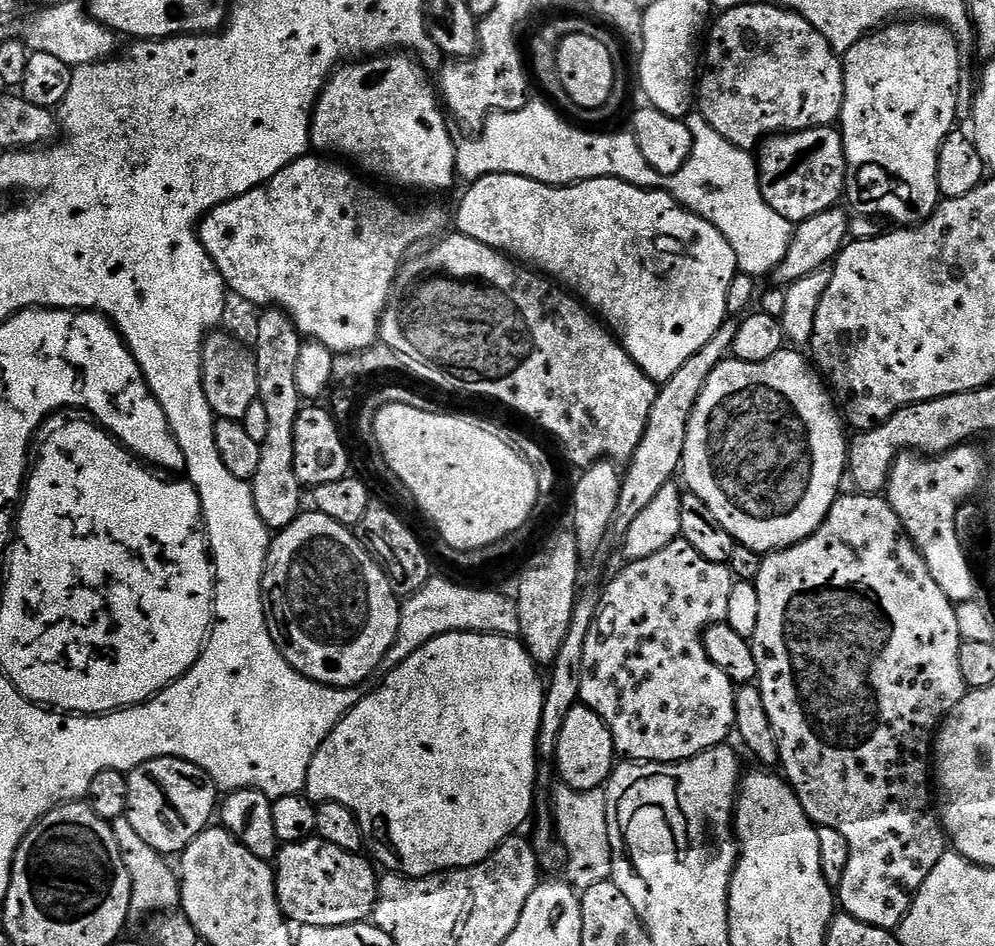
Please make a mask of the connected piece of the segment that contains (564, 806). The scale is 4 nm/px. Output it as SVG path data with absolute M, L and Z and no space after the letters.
M557 783L552 794L550 810L556 825L558 843L564 847L567 883L582 894L598 882L612 878L612 851L610 850L610 826L608 822L608 795L605 789L594 791L574 790L568 784Z

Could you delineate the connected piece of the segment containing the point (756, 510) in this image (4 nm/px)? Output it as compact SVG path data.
M785 350L774 354L774 358L757 364L742 362L735 358L722 361L710 374L688 423L684 463L682 465L682 477L684 476L685 480L683 480L683 483L686 488L686 483L688 483L687 491L696 496L702 503L711 507L716 521L726 530L730 530L730 534L735 538L737 544L761 554L779 552L781 548L789 548L792 544L802 542L810 534L814 534L822 521L828 517L828 511L832 508L836 497L841 495L840 479L843 476L845 479L846 469L848 468L850 440L849 437L844 437L845 421L834 403L833 393L826 387L825 381L814 371L813 365L807 359L805 360L798 353Z

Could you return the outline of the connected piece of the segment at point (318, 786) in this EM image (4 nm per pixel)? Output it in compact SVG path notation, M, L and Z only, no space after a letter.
M447 632L438 638L434 638L430 642L426 642L426 646L422 646L418 650L414 650L414 654L410 654L410 658L406 658L406 662L402 662L402 666L391 669L387 674L388 677L373 690L372 693L361 695L358 706L351 708L347 714L338 722L338 726L334 726L334 730L326 738L326 742L322 742L322 746L318 750L318 754L314 754L314 758L310 762L310 770L308 771L308 787L306 795L313 802L338 802L342 806L346 806L358 818L360 828L364 832L367 851L372 851L377 865L385 864L387 871L392 874L401 876L433 876L436 872L448 872L451 868L465 868L466 866L474 866L478 862L485 860L497 846L500 845L507 836L517 835L521 831L520 828L524 823L529 823L530 817L534 812L536 800L536 784L538 785L538 757L536 755L536 739L540 733L540 723L542 722L542 706L544 705L544 693L546 691L545 681L540 681L538 673L538 665L532 656L528 653L528 649L524 647L519 639L511 636L488 636L485 632Z

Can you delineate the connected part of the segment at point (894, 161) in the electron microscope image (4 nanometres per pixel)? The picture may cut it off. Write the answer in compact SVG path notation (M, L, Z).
M927 18L885 23L843 53L844 105L838 128L844 137L850 196L852 192L859 215L882 216L893 220L896 226L919 226L936 213L942 199L938 186L938 154L942 142L954 130L952 123L960 104L960 55L962 49L956 35L944 24Z

